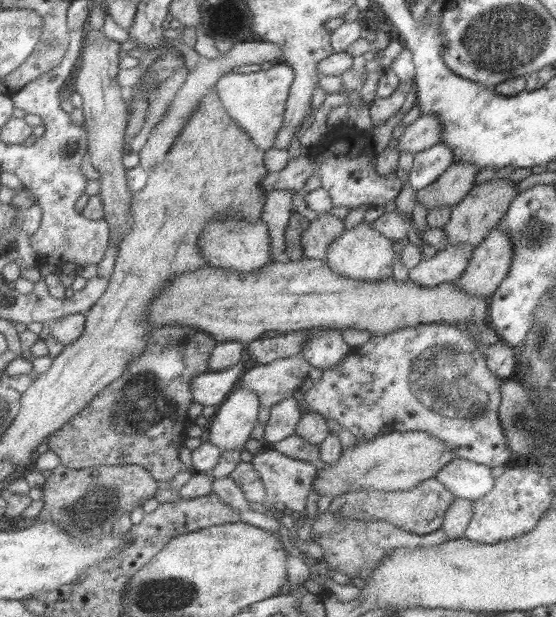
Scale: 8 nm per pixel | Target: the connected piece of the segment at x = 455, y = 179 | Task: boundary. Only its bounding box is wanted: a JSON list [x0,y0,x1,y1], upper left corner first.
[414,162,477,210]

